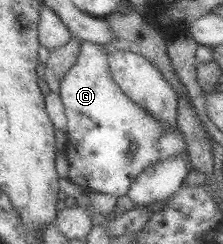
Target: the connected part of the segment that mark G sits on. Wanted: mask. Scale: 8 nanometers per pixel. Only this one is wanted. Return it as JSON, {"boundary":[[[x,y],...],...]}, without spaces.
{"boundary":[[[83,41],[74,65],[60,82],[59,96],[67,119],[68,143],[64,149],[69,162],[67,179],[86,193],[98,192],[116,198],[126,195],[132,181],[146,166],[187,152],[178,127],[164,127],[118,89],[108,73],[108,53],[103,48]]]}

